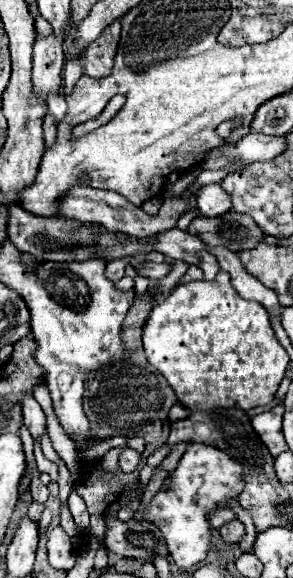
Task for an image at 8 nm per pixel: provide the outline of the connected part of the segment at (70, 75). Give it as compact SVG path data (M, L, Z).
M76 56L76 58L70 58L64 66L64 94L68 94L76 80L82 76L82 70L84 70L84 58L82 56Z

